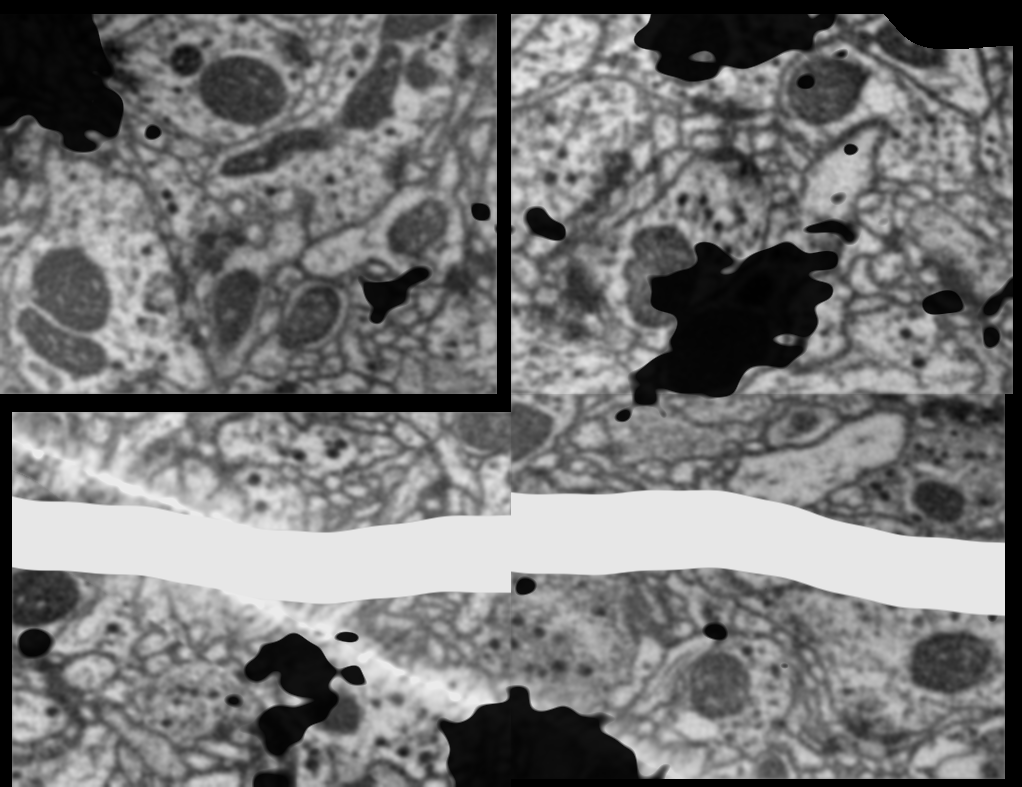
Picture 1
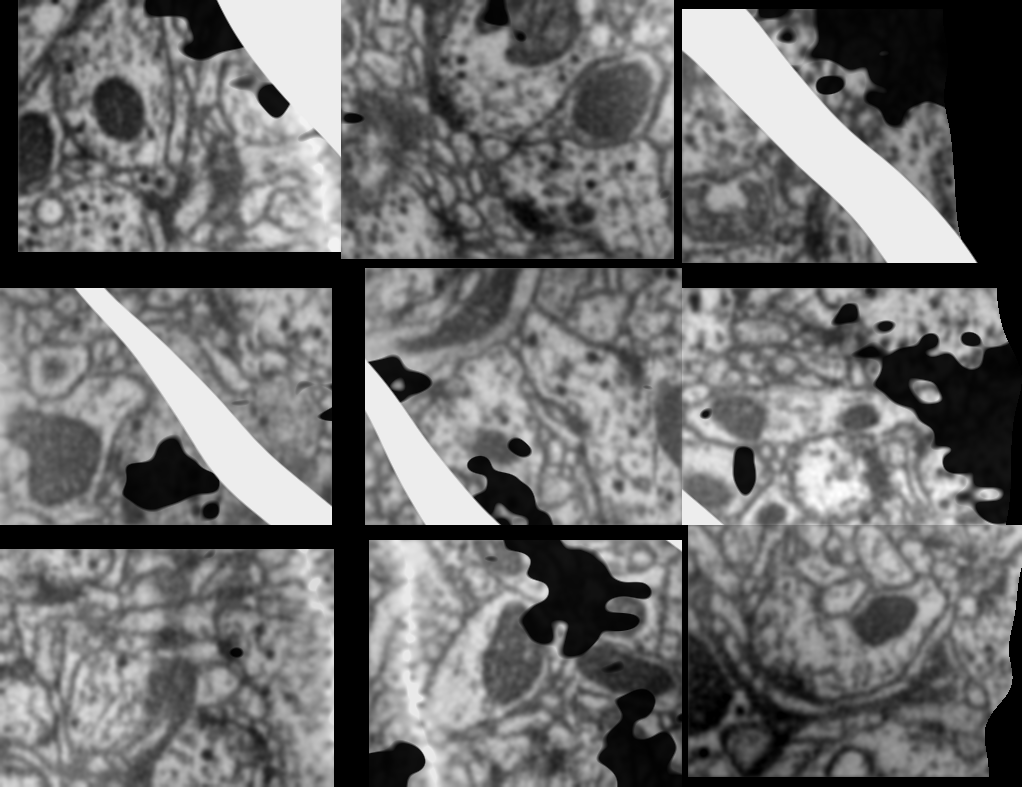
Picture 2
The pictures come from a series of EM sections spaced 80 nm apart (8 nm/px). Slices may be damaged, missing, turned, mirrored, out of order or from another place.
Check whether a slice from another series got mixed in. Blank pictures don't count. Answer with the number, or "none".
none

